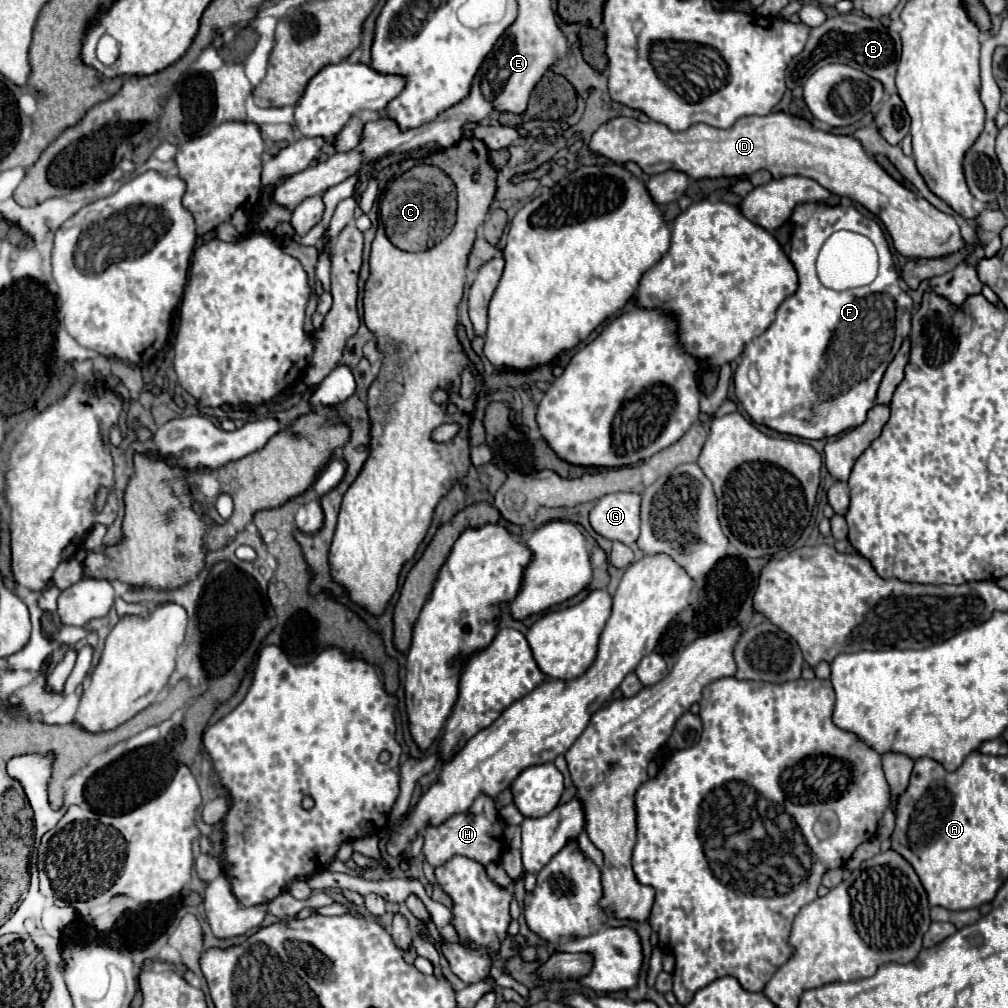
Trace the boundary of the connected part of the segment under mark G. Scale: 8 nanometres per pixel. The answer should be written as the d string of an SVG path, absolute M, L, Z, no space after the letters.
M637 493L605 495L591 509L589 523L601 537L631 545L639 535L639 503Z

